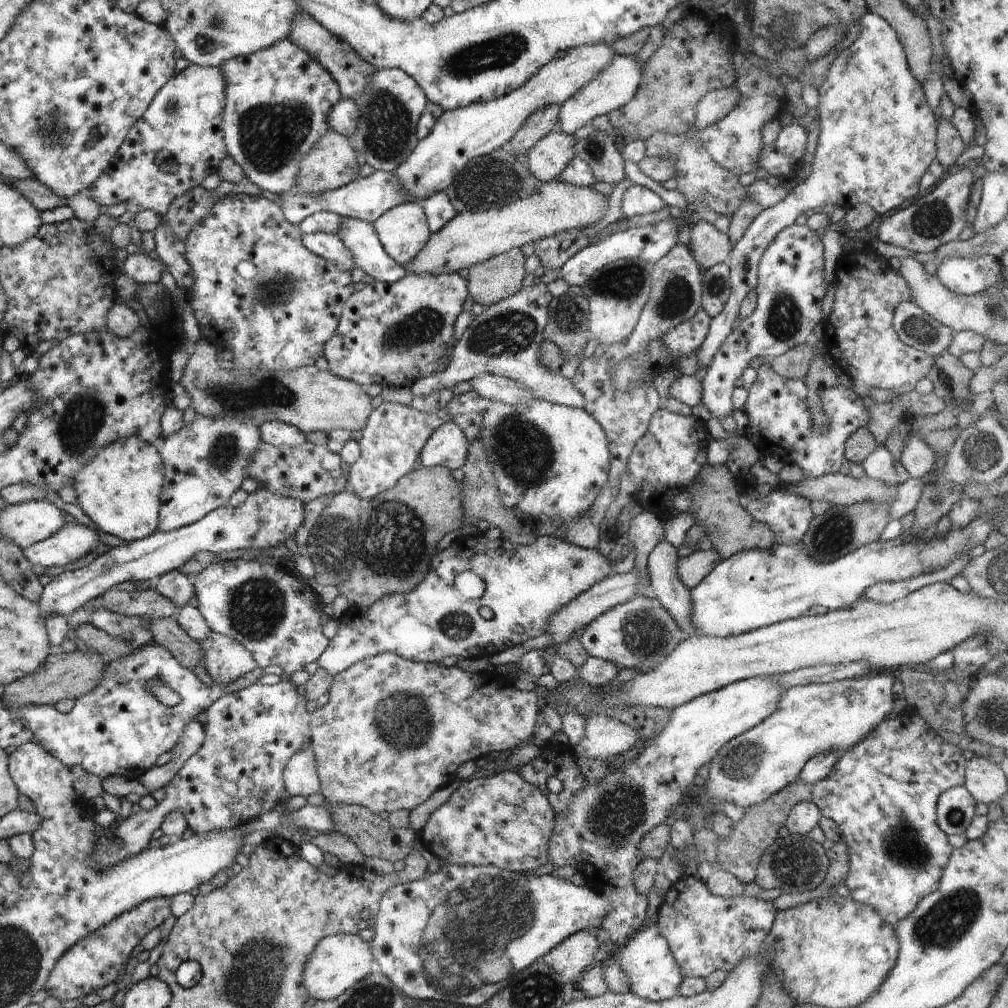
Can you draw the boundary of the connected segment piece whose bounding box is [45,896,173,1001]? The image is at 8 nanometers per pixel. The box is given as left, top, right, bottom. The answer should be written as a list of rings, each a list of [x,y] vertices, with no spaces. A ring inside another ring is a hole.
[[[172,897],[148,899],[139,906],[120,915],[110,923],[103,924],[96,931],[92,931],[86,938],[70,948],[50,975],[45,991],[61,1001],[74,1000],[104,988],[118,978],[118,974],[125,970],[126,960],[132,950],[142,942],[142,938],[156,926],[160,926],[170,916],[170,902]]]

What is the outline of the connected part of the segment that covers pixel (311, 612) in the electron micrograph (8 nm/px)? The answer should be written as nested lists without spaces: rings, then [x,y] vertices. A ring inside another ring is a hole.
[[[218,560],[197,574],[195,585],[196,598],[199,602],[197,608],[211,630],[240,642],[250,651],[252,658],[261,669],[277,664],[290,676],[296,670],[304,670],[306,664],[317,662],[318,657],[329,645],[329,639],[324,636],[320,625],[320,610],[324,604],[311,587],[307,577],[298,576],[293,572],[288,574],[277,565],[268,563],[262,565],[256,560]]]

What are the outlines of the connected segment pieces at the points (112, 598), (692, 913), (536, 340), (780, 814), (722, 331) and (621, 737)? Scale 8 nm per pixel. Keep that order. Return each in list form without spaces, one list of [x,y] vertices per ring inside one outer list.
[[[112,587],[67,618],[71,633],[80,625],[90,624],[93,611],[98,609],[143,619],[174,618],[178,612],[178,606],[164,598],[155,588],[146,591],[120,591],[117,587]]]
[[[684,875],[665,896],[656,926],[669,944],[683,976],[705,979],[716,971],[732,972],[745,957],[760,954],[777,911],[773,901],[745,895],[731,899],[714,896],[704,881]]]
[[[541,282],[538,286],[522,287],[515,295],[485,307],[481,314],[474,316],[459,342],[453,346],[445,370],[414,381],[411,386],[413,396],[428,398],[440,391],[451,391],[464,380],[471,381],[474,377],[488,373],[515,380],[534,398],[582,409],[585,400],[573,382],[550,372],[540,362],[539,348],[545,340],[543,330],[549,319],[546,294],[548,290]]]
[[[796,779],[764,802],[750,807],[742,820],[735,823],[730,837],[718,838],[717,867],[736,876],[744,885],[753,882],[764,851],[777,839],[778,830],[785,826],[789,812],[799,802],[810,801],[811,798],[810,784],[802,779]]]
[[[872,12],[864,13],[858,23],[860,37],[838,54],[825,81],[818,86],[820,134],[810,175],[779,203],[760,212],[732,247],[728,260],[730,296],[722,312],[709,324],[710,332],[696,351],[699,367],[694,376],[701,381],[723,340],[736,326],[741,302],[757,285],[761,256],[781,230],[793,225],[798,215],[827,204],[848,210],[864,203],[878,214],[896,210],[920,191],[920,179],[937,158],[938,122],[928,107],[922,85],[912,76],[896,31],[885,18]]]
[[[604,715],[586,717],[586,729],[582,740],[574,747],[574,755],[611,760],[634,746],[638,736],[627,724]]]

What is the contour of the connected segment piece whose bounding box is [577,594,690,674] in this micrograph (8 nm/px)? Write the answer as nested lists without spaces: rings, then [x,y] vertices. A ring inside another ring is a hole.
[[[652,594],[652,597],[638,595],[625,603],[601,614],[578,634],[580,644],[590,657],[598,657],[623,668],[639,669],[640,674],[652,671],[660,665],[680,642],[689,636]]]

